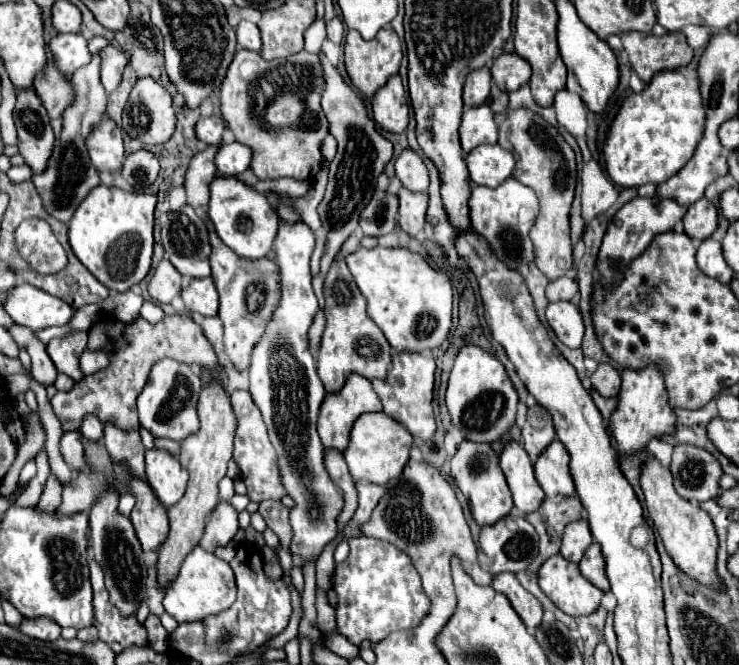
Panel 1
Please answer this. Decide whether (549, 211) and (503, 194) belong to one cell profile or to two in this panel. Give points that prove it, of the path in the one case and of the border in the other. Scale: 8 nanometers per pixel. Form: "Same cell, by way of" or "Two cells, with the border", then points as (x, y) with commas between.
Two cells, with the border (512, 176), (520, 181), (520, 183), (533, 189), (539, 199), (540, 212), (529, 232), (535, 251), (535, 264)

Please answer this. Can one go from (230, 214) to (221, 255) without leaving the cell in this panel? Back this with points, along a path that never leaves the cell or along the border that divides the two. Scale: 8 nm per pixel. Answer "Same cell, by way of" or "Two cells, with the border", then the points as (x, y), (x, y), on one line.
Two cells, with the border (208, 221), (215, 227), (218, 237), (238, 257), (258, 260), (272, 255)

